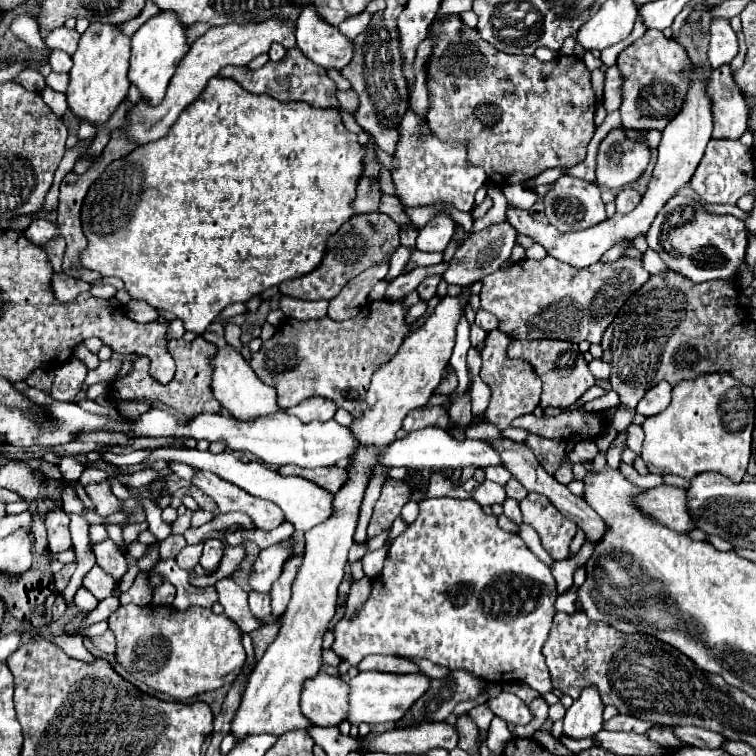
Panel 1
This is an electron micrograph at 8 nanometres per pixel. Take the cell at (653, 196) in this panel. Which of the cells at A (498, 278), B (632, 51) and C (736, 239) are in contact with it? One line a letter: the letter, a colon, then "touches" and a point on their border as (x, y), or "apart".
A: touches (569, 263)
B: touches (684, 103)
C: touches (657, 214)

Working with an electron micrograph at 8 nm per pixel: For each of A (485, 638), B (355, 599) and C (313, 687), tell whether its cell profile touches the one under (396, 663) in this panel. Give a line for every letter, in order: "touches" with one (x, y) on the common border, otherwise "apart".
A: touches (382, 654)
B: apart
C: apart

